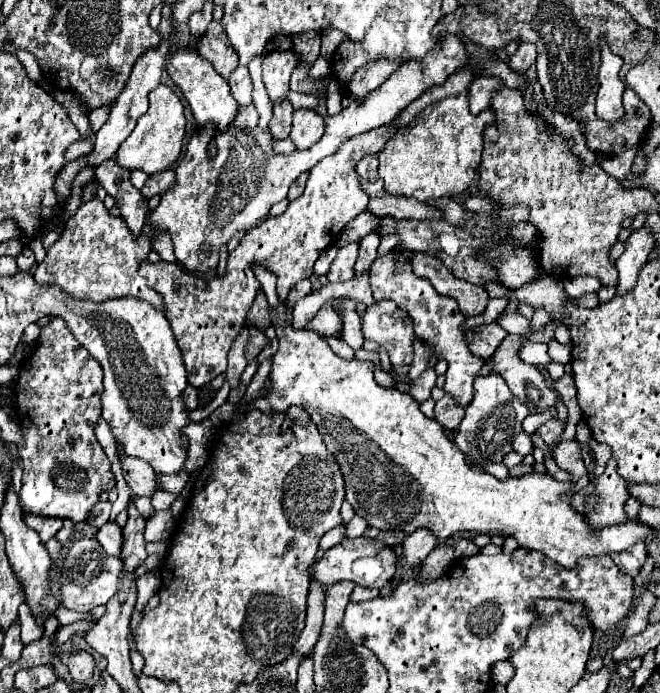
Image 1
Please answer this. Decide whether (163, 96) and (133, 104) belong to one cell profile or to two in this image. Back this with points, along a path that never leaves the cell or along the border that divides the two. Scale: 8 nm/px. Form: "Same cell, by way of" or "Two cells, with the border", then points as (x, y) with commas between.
Two cells, with the border (115, 158), (120, 144), (130, 136), (132, 130), (136, 127), (138, 118), (148, 111), (150, 92), (161, 85)

